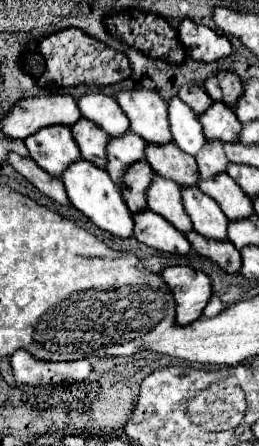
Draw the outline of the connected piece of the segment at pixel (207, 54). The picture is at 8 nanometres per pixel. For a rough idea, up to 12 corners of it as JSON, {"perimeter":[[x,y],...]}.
{"perimeter":[[188,18],[178,36],[194,60],[232,52],[226,36]]}

